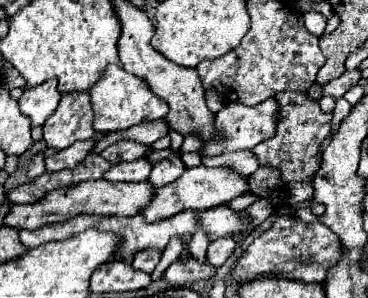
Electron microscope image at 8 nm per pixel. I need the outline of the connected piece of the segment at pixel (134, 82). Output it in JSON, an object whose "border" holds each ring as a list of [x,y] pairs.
{"border":[[[109,65],[105,69],[105,77],[89,89],[89,95],[95,109],[95,131],[123,131],[141,121],[161,119],[169,113],[169,105],[157,97],[141,77],[127,73],[119,65]]]}

